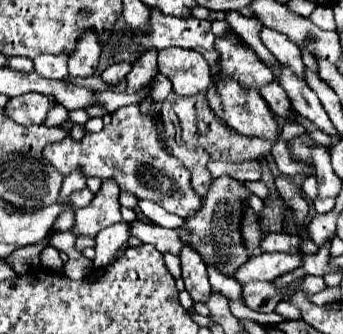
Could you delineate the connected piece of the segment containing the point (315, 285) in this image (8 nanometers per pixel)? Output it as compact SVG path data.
M305 275L305 277L303 277L303 285L301 285L299 289L307 291L307 293L319 293L319 291L327 289L327 285L325 285L323 277L313 277L313 275Z

